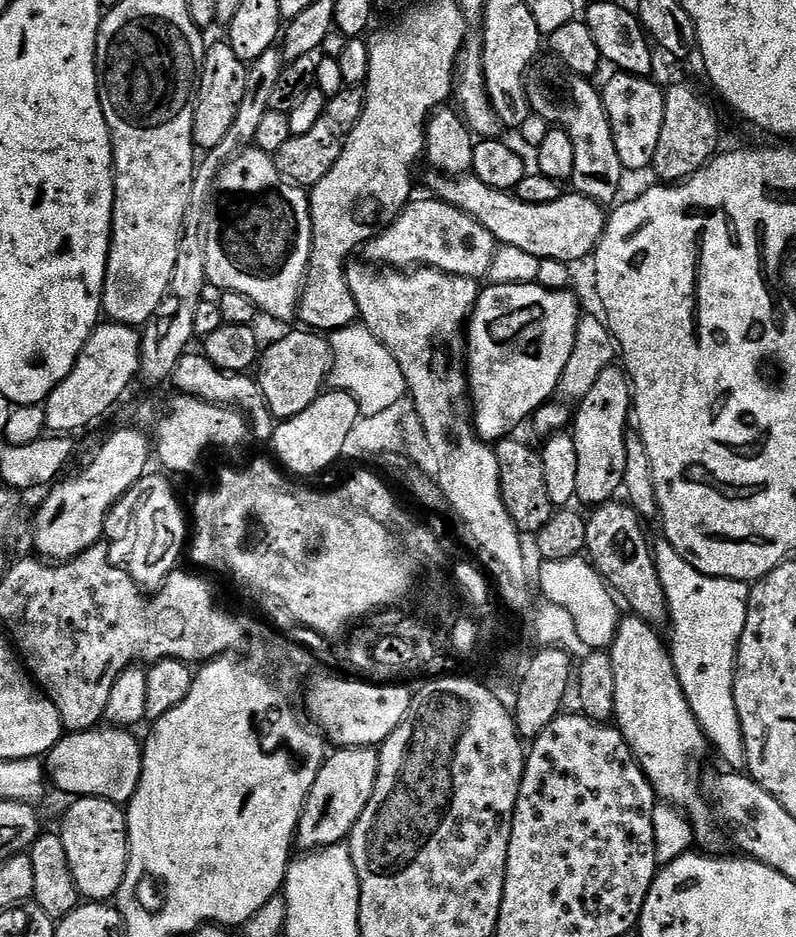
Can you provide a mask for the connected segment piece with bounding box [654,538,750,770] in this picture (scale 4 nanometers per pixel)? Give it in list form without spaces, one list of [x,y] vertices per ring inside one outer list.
[[[657,539],[654,544],[656,569],[662,582],[662,590],[668,603],[668,620],[672,624],[672,640],[670,651],[672,665],[678,674],[678,682],[682,686],[682,694],[698,722],[702,726],[704,736],[709,745],[725,760],[727,767],[740,770],[745,767],[744,739],[742,726],[738,718],[738,706],[734,706],[734,674],[736,673],[736,655],[738,642],[742,638],[742,630],[746,626],[746,610],[748,609],[749,585],[742,580],[723,580],[717,576],[707,576],[698,571],[669,540]]]

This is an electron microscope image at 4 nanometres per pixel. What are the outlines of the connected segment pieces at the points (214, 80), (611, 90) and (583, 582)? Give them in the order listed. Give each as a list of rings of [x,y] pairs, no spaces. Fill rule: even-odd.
[[[226,42],[209,43],[204,50],[204,65],[200,75],[200,89],[196,95],[196,109],[192,123],[192,143],[197,149],[207,150],[218,146],[222,138],[230,131],[234,118],[238,115],[238,106],[246,98],[246,74],[248,64]]]
[[[617,71],[602,84],[604,112],[614,134],[614,150],[622,162],[625,173],[651,169],[654,162],[654,150],[658,150],[658,137],[662,135],[662,114],[664,113],[663,87],[655,84],[655,79],[647,76],[635,76],[629,72]]]
[[[583,555],[562,561],[545,560],[540,564],[540,588],[543,599],[562,606],[574,618],[578,636],[592,650],[608,650],[620,629],[622,612],[616,609],[618,600],[604,583],[603,576],[591,567]]]

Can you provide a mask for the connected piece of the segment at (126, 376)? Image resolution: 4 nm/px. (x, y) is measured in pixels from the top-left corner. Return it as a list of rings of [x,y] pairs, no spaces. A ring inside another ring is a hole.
[[[104,322],[99,325],[76,360],[76,369],[52,391],[43,405],[49,433],[72,434],[68,432],[94,423],[123,398],[124,391],[140,371],[140,338],[141,333],[126,324]]]

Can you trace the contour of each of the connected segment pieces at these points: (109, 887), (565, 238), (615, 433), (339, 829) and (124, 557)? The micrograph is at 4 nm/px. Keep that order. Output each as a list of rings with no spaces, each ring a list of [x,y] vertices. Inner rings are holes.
[[[93,796],[79,797],[69,804],[72,805],[64,816],[64,825],[58,828],[58,834],[62,838],[62,846],[66,846],[66,858],[70,858],[76,889],[85,901],[111,901],[119,893],[128,865],[128,818],[125,809],[114,802]]]
[[[471,174],[459,178],[436,179],[440,180],[433,182],[432,188],[436,191],[433,193],[486,226],[497,245],[518,246],[518,250],[526,250],[526,254],[534,254],[539,260],[573,262],[572,260],[584,260],[587,256],[589,259],[604,236],[605,209],[589,196],[562,194],[558,202],[527,204],[515,194],[486,186],[486,182]]]
[[[611,366],[602,370],[594,386],[579,400],[574,419],[570,424],[571,435],[576,437],[578,450],[578,486],[576,500],[587,506],[609,503],[615,492],[624,486],[626,474],[626,436],[629,435],[630,409],[633,407],[632,390],[628,373],[623,367]]]
[[[371,748],[337,749],[325,759],[318,778],[307,795],[306,806],[296,829],[295,845],[302,852],[319,851],[343,843],[351,835],[358,818],[369,805],[377,785],[380,756]]]
[[[146,474],[117,502],[104,527],[108,556],[115,568],[128,572],[145,590],[159,590],[168,575],[177,571],[180,551],[185,551],[190,528],[184,525],[186,512],[176,501],[176,492],[168,485],[169,477]]]

